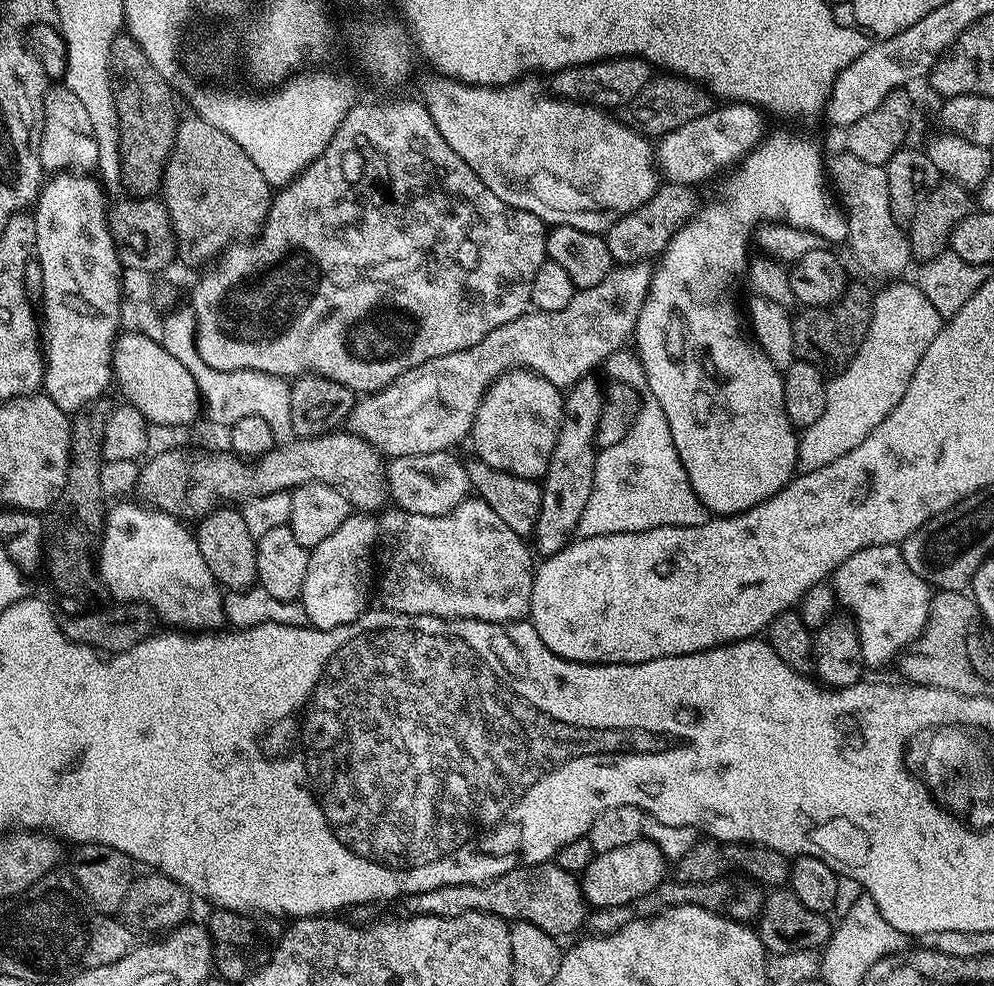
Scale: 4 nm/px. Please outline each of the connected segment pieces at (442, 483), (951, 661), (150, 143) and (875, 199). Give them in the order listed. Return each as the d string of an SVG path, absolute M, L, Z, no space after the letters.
M447 451L391 457L386 464L391 503L406 512L427 516L441 516L454 511L462 501L469 499L472 483L464 469L465 461L452 455L456 454Z
M937 591L933 595L930 606L928 607L928 621L922 630L922 634L912 644L909 644L898 657L900 672L905 681L909 684L921 684L927 688L941 688L942 690L961 691L960 671L969 667L968 651L966 642L968 633L973 631L974 624L972 619L978 616L976 601L967 591L963 592L942 592Z
M116 36L110 58L112 93L120 119L120 178L133 197L148 198L161 191L164 167L176 145L177 97L173 85L154 70L154 62L146 58L142 46L132 36Z
M846 150L841 151L841 156L831 157L830 160L830 184L838 197L838 203L844 209L844 215L848 217L847 247L852 247L856 260L872 276L892 276L888 278L900 278L908 268L908 263L913 263L914 257L908 245L907 231L894 222L894 214L890 214L890 186L888 185L887 167L862 162L862 158L854 158Z

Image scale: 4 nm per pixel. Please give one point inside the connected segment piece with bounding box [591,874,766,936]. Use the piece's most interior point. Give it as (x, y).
(739, 898)

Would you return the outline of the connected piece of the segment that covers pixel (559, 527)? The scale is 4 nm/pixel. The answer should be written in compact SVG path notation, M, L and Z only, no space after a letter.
M592 374L585 376L572 385L564 397L564 421L560 423L560 437L550 458L548 473L542 478L542 510L534 533L534 548L541 557L553 556L576 536L578 518L582 518L582 510L586 510L586 502L590 502L590 490L594 490L598 455L596 431L606 393L596 378Z

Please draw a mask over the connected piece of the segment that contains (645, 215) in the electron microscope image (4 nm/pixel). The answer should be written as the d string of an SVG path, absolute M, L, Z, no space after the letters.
M661 183L656 193L642 206L638 206L630 214L626 214L614 226L610 226L606 239L610 246L610 254L617 265L648 262L659 257L664 248L674 238L674 234L696 215L698 203L691 187L687 184Z

